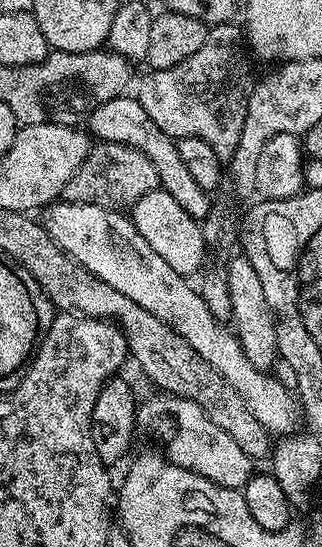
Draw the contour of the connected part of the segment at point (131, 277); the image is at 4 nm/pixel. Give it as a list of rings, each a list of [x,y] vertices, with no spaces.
[[[56,200],[42,211],[41,221],[45,232],[77,265],[83,266],[93,276],[105,280],[105,284],[117,288],[117,292],[122,292],[129,296],[129,300],[134,300],[136,304],[141,304],[145,312],[153,312],[157,320],[169,324],[205,360],[212,368],[224,378],[230,386],[235,389],[237,396],[245,400],[245,408],[257,416],[257,420],[267,429],[267,433],[272,436],[278,434],[287,434],[295,426],[295,410],[297,414],[297,402],[293,397],[292,391],[286,390],[278,382],[274,373],[266,370],[259,370],[245,356],[245,348],[239,342],[234,329],[227,330],[222,321],[209,312],[209,304],[203,298],[198,289],[190,286],[188,279],[178,274],[149,246],[141,232],[134,226],[132,219],[126,213],[118,210],[110,210],[107,206],[98,206],[97,204],[81,204],[80,202],[68,202],[66,200]]]

